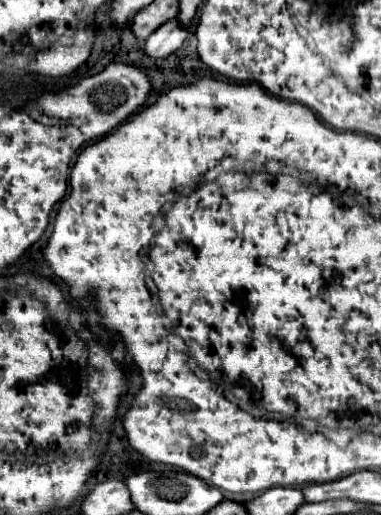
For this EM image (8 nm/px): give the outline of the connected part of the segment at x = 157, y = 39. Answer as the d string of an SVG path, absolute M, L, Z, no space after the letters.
M172 19L168 23L164 23L162 27L158 27L158 31L154 31L142 51L146 57L152 57L152 59L164 59L168 57L170 53L174 53L186 39L186 31L178 27L178 21Z

